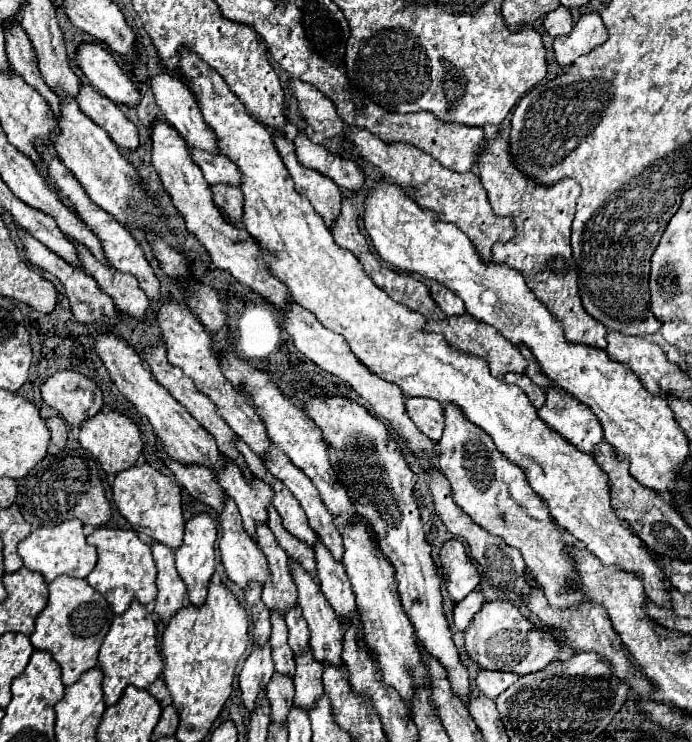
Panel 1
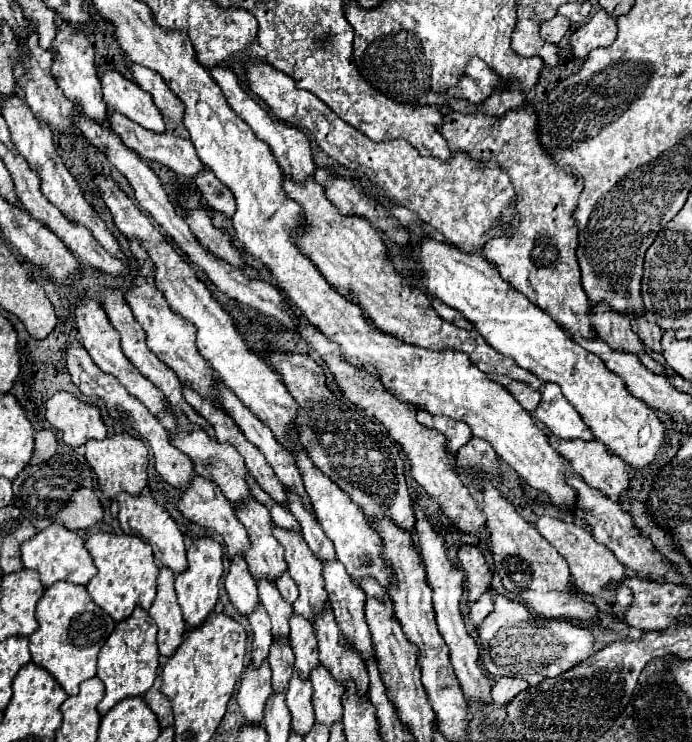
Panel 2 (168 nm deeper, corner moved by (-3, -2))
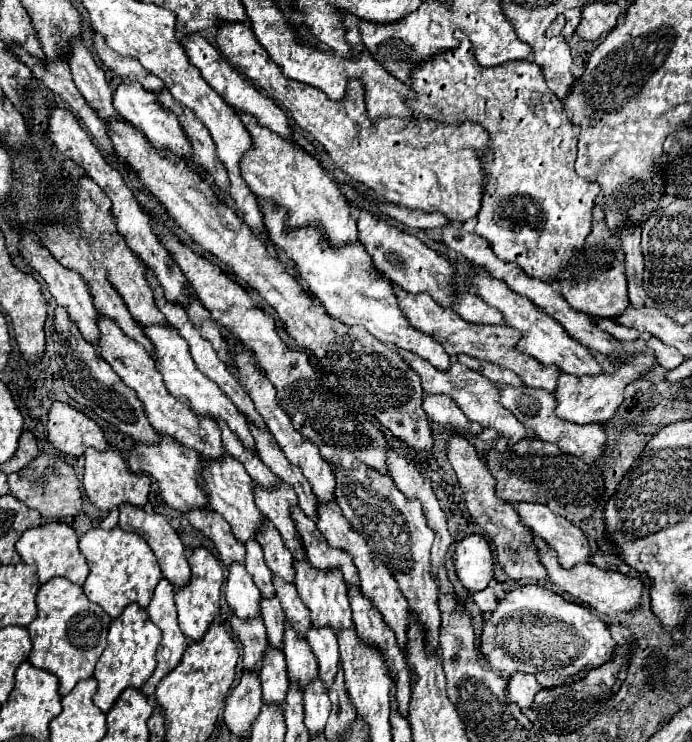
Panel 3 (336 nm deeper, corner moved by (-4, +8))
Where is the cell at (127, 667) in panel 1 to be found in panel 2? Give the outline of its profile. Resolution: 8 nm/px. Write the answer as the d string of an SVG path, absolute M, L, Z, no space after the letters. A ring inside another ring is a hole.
M136 608L132 616L118 622L114 632L108 636L106 644L98 654L98 678L106 686L106 694L98 704L98 712L104 716L118 700L130 696L142 696L152 688L158 674L158 646L156 646L156 624L150 620L148 612Z

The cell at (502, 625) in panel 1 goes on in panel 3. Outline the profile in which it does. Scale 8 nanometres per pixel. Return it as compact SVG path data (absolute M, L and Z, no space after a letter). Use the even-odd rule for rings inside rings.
M523 586L523 588L507 592L505 598L499 600L499 606L491 614L491 618L485 622L483 634L481 634L483 658L487 660L487 664L493 670L513 674L507 680L507 698L511 698L511 702L519 704L521 708L531 706L533 696L541 690L541 686L567 684L571 680L577 680L575 676L579 672L585 672L585 670L591 670L595 666L609 662L615 646L617 646L617 642L611 638L607 624L595 612L587 610L581 604L563 600L559 594L555 594L543 586Z

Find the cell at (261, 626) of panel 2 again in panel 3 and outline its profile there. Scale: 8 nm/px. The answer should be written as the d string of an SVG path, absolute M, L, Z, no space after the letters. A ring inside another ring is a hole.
M233 564L227 576L225 598L237 618L255 618L259 616L261 592L255 586L253 578L247 574L243 564Z

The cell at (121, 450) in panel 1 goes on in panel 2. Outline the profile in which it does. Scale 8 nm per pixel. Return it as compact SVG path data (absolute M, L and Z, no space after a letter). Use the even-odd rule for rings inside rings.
M114 434L100 442L90 442L84 446L86 460L96 474L98 490L108 498L114 500L120 492L128 492L132 496L140 496L146 486L146 468L148 468L148 450L142 440L132 438L130 434Z

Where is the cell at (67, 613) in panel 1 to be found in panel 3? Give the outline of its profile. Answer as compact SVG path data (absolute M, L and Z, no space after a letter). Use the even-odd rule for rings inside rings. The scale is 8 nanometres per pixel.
M51 578L37 592L37 618L27 626L33 642L29 662L59 678L59 692L65 696L79 680L91 678L105 648L111 616L83 594L83 588L67 578Z

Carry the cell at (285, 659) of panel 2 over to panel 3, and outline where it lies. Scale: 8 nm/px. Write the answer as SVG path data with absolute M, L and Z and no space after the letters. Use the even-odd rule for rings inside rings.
M279 598L273 600L261 600L261 618L267 626L267 638L269 644L277 650L283 648L283 630L285 630L285 614L279 604Z

